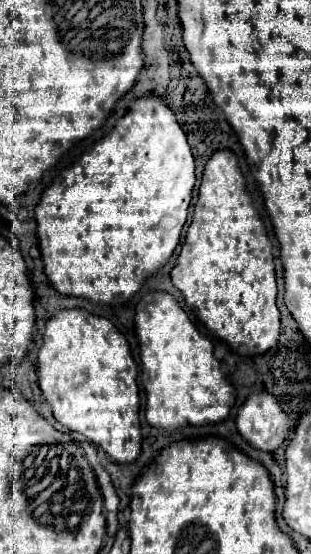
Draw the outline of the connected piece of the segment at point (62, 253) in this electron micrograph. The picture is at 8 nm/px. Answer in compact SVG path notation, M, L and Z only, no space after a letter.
M153 94L137 98L133 102L133 106L129 108L129 112L117 120L117 126L113 128L111 134L107 134L103 140L99 140L89 152L85 152L71 168L65 168L55 184L51 188L45 190L45 194L41 196L41 202L35 210L35 218L37 218L37 236L39 236L39 250L43 256L43 264L45 264L45 274L51 282L51 286L63 294L63 296L77 296L77 298L85 298L91 300L93 304L109 304L109 306L123 306L131 300L133 294L137 294L143 286L143 282L153 276L161 266L165 266L171 258L171 254L175 252L175 246L179 244L181 238L181 228L187 220L187 208L191 202L191 190L195 184L195 160L191 154L191 148L187 144L185 132L181 130L181 126L175 120L175 112L171 108L165 106L163 98L155 98Z

